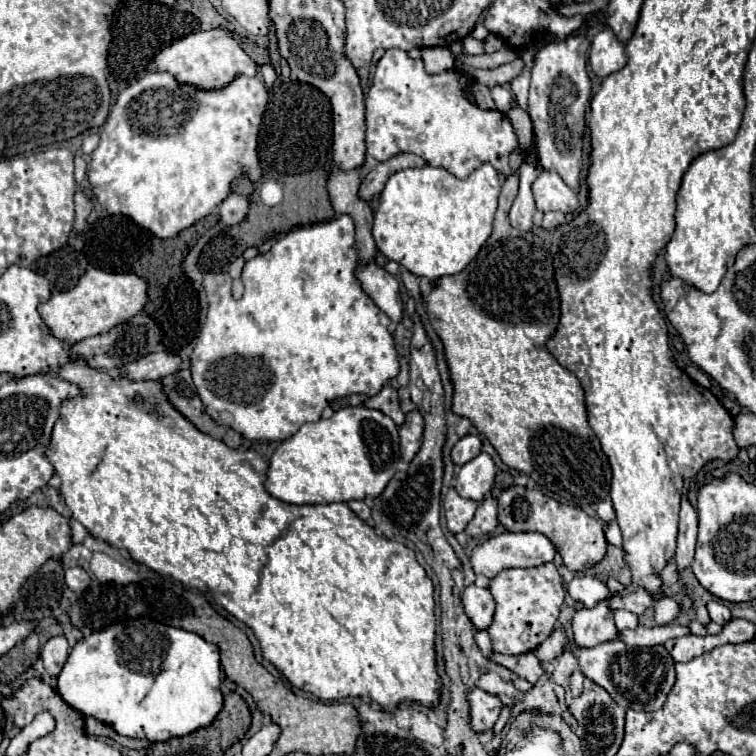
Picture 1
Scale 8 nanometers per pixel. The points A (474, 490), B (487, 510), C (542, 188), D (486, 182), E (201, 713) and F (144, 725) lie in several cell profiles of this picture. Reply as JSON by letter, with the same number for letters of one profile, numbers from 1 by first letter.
{"A":1,"B":2,"C":3,"D":4,"E":5,"F":5}

